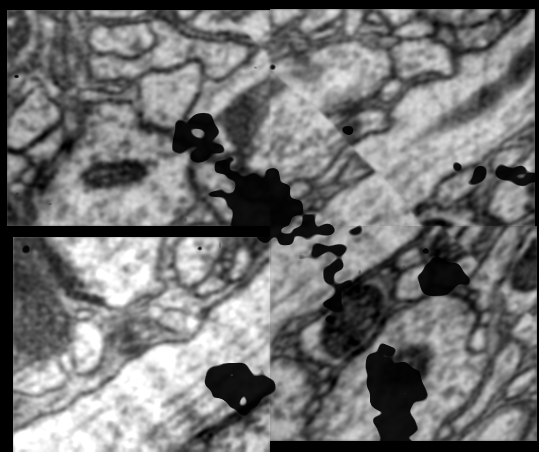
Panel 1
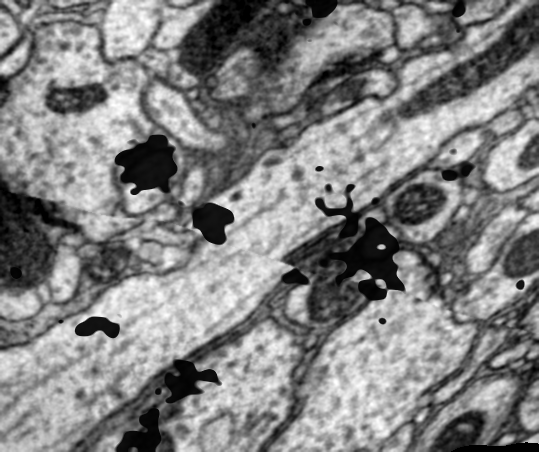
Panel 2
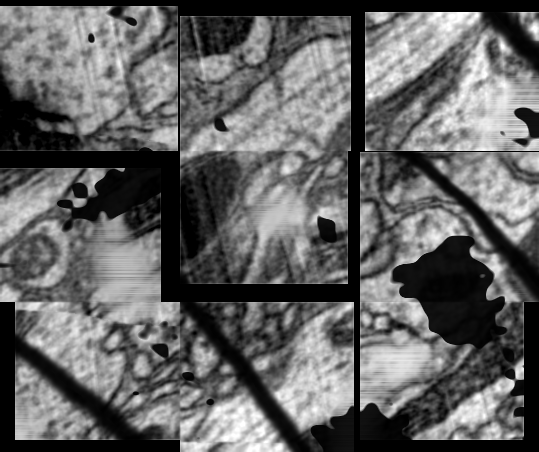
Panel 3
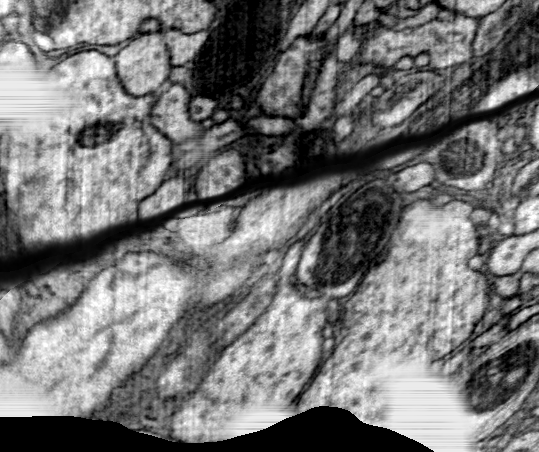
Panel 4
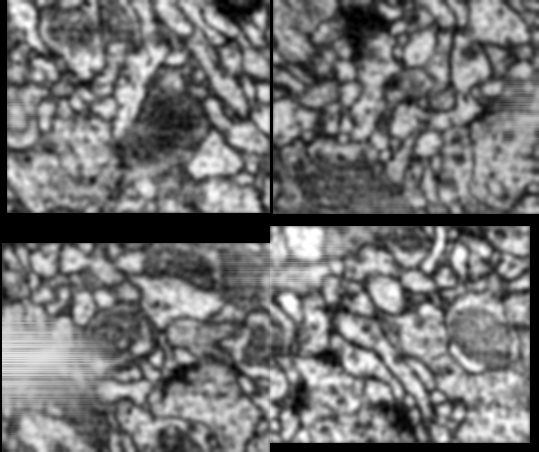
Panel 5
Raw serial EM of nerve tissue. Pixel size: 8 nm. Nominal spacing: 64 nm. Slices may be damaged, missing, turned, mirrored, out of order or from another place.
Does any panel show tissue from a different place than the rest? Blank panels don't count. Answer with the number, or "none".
5

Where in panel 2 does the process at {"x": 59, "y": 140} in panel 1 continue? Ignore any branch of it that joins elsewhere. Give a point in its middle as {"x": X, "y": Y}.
{"x": 8, "y": 67}

